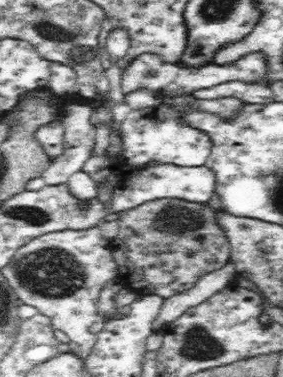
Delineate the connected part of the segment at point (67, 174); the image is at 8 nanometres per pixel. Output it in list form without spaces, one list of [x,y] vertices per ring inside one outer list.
[[[72,105],[61,115],[64,123],[66,146],[61,157],[50,162],[49,167],[44,171],[42,179],[46,186],[67,184],[69,178],[83,169],[85,162],[94,155],[96,144],[96,126],[92,122],[93,112],[83,105]]]

